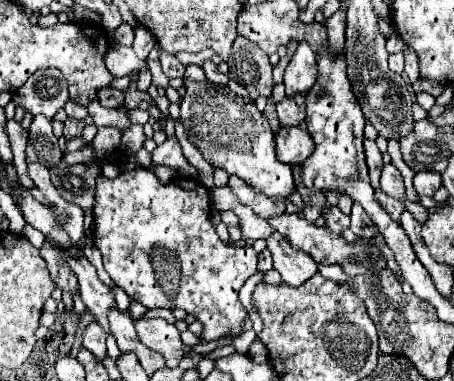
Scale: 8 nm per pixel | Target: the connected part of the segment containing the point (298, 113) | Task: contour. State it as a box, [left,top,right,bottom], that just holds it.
[276,95,306,127]

